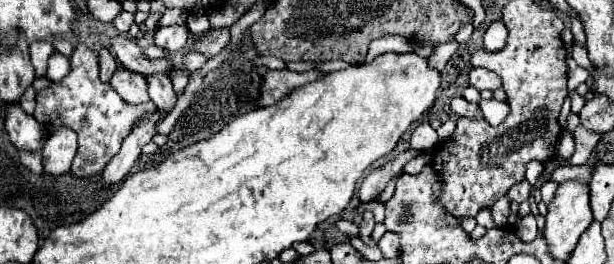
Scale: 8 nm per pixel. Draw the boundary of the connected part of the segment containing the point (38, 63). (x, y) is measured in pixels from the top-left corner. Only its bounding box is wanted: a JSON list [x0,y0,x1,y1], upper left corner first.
[31,41,53,77]

